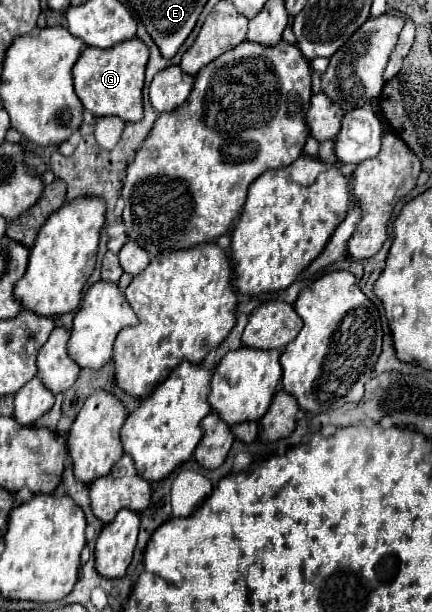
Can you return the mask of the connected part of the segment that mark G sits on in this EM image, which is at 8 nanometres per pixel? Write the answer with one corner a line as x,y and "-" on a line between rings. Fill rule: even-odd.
138,38
124,40
112,48
84,48
72,68
74,90
88,112
94,116
118,116
124,122
138,122
142,118
142,86
148,48

